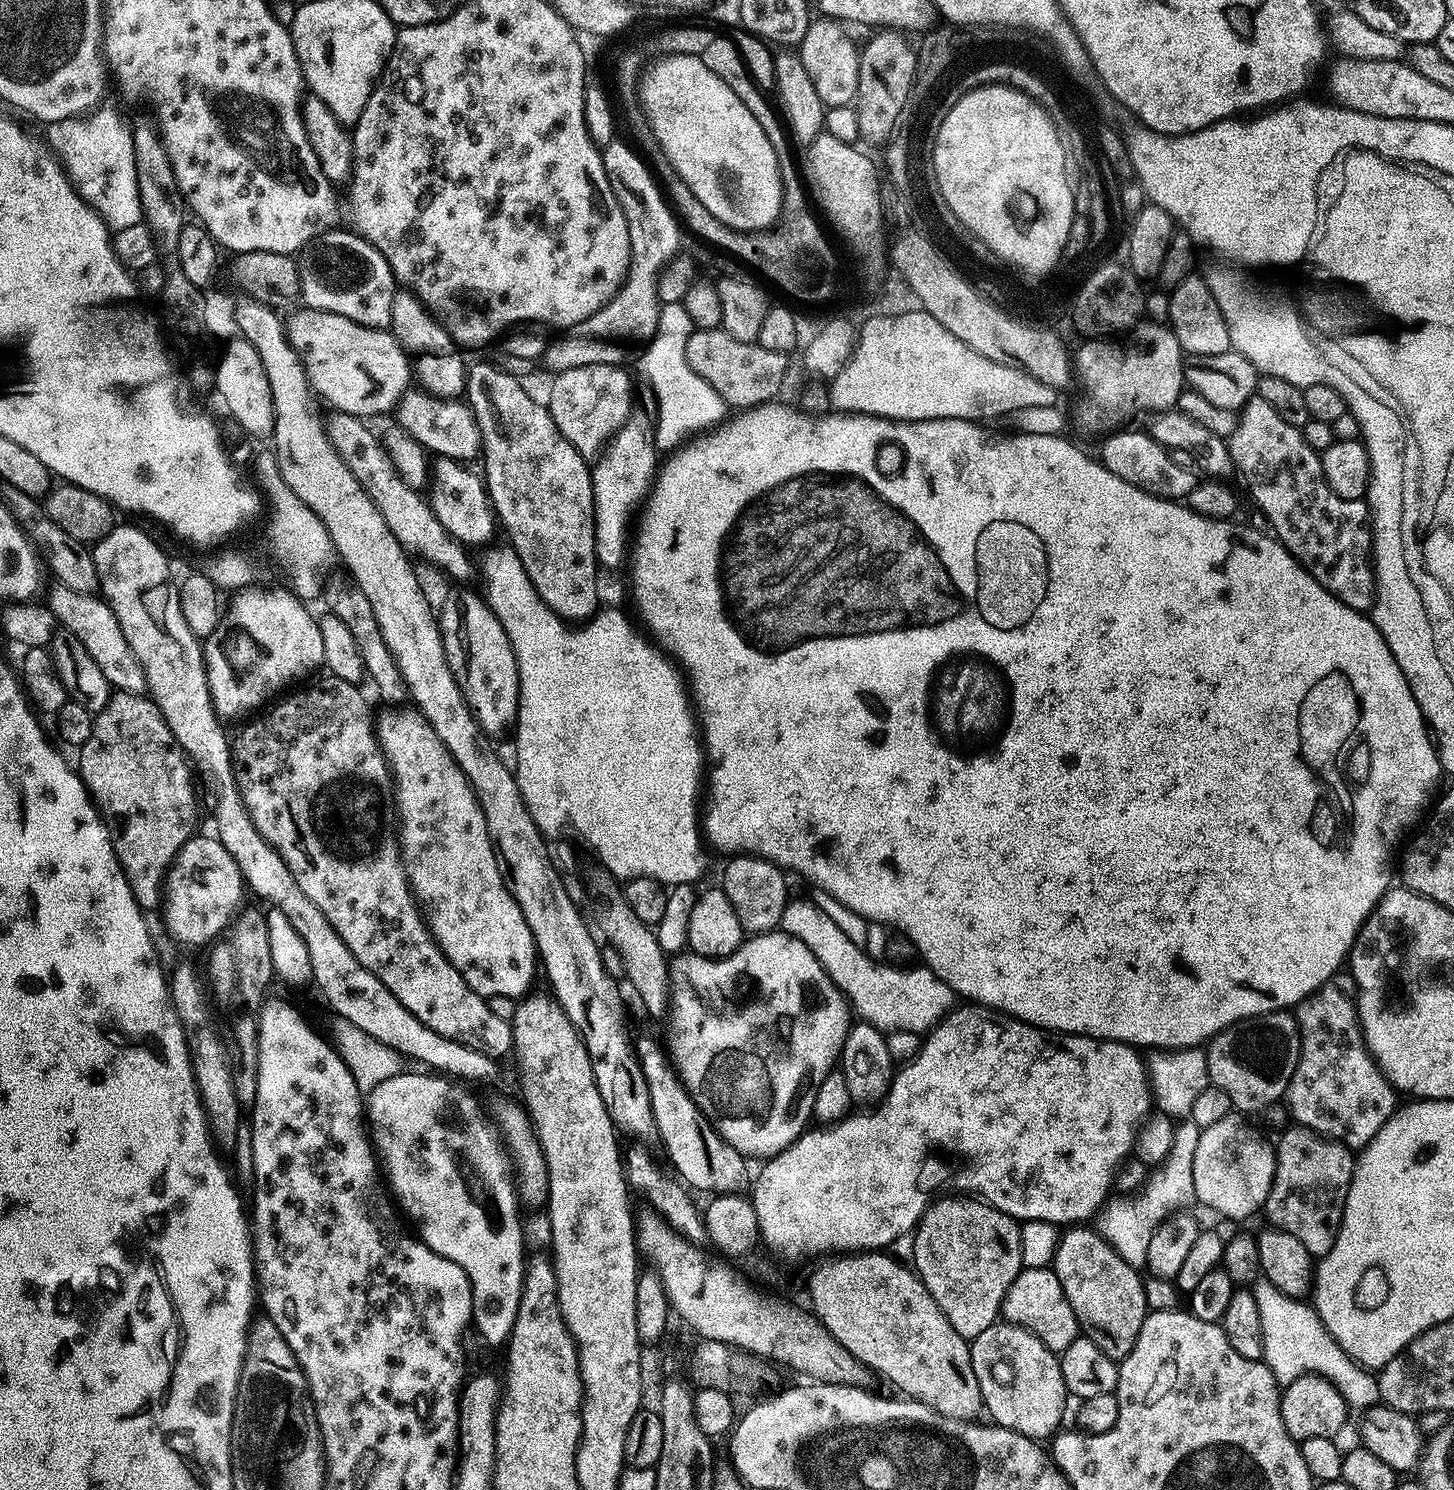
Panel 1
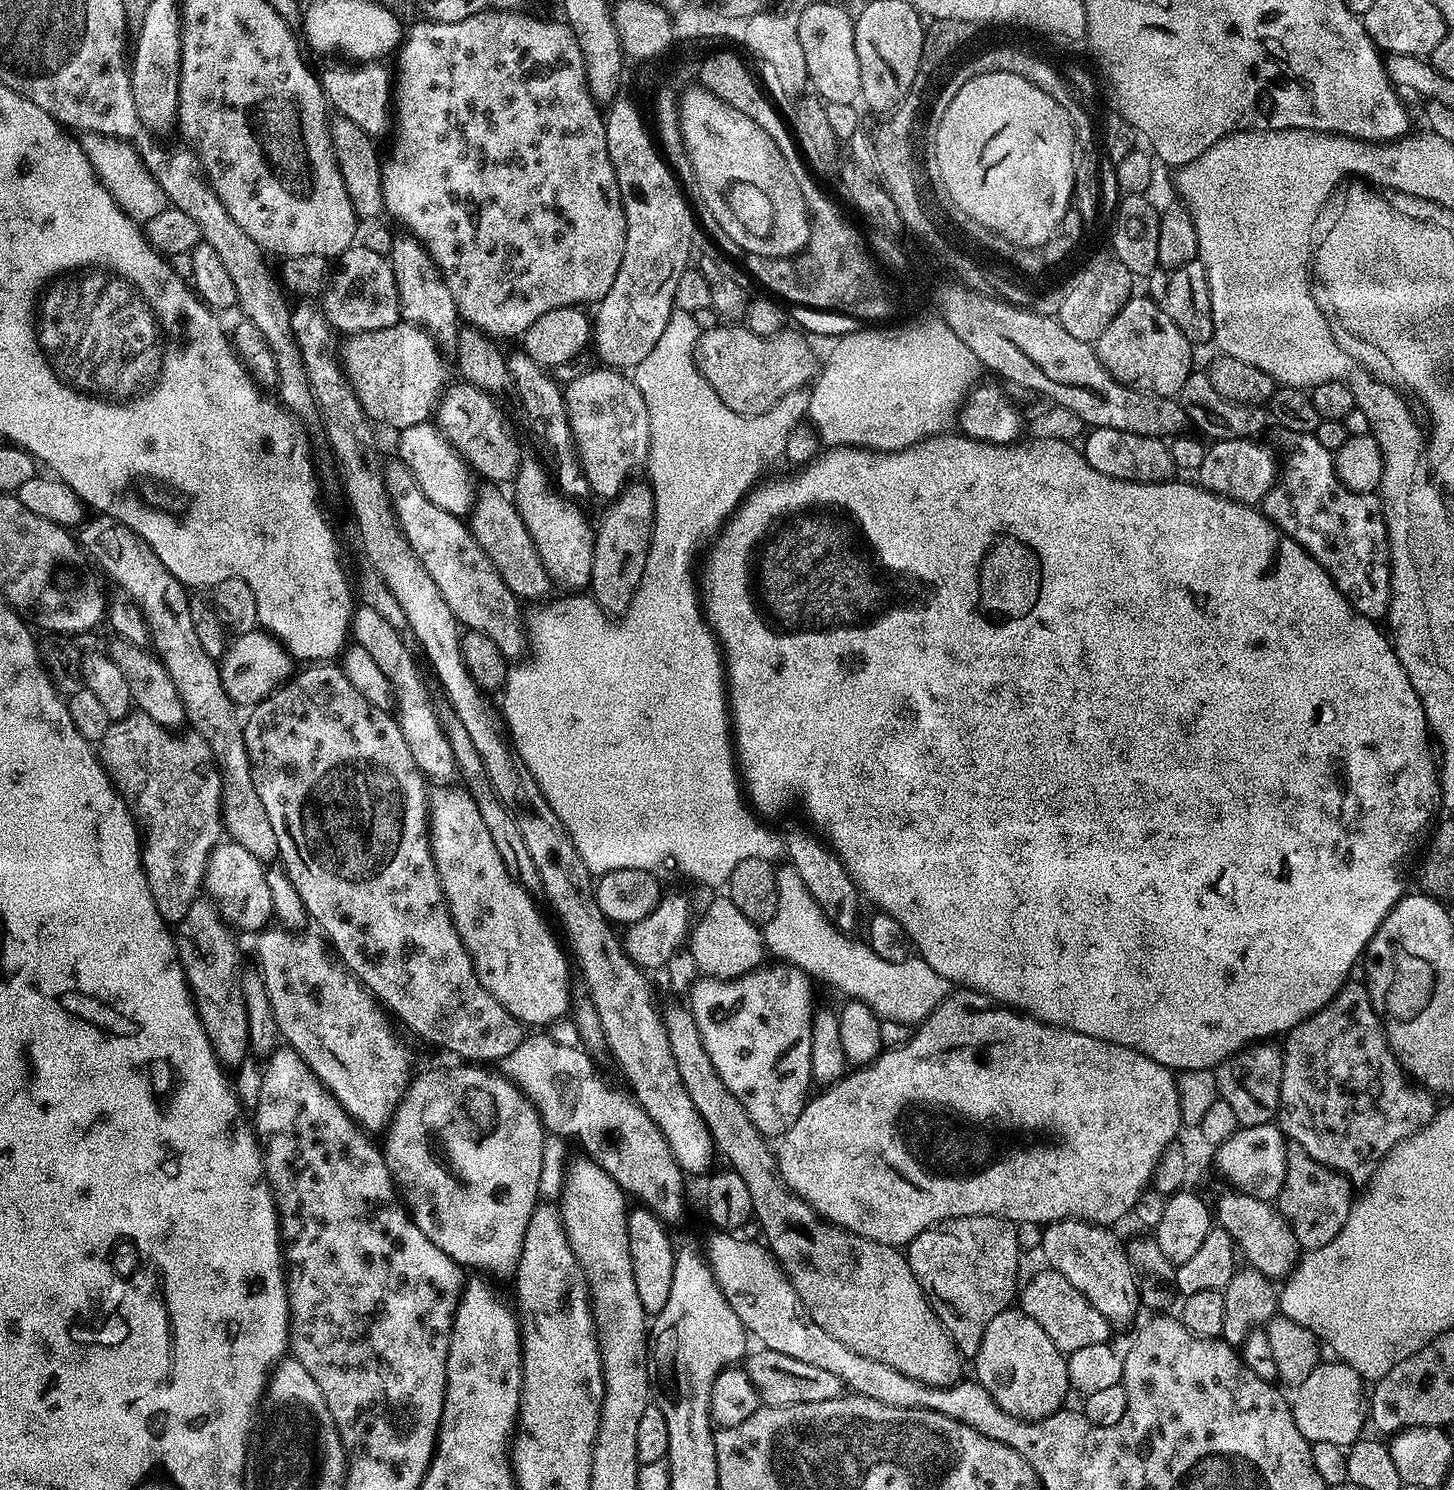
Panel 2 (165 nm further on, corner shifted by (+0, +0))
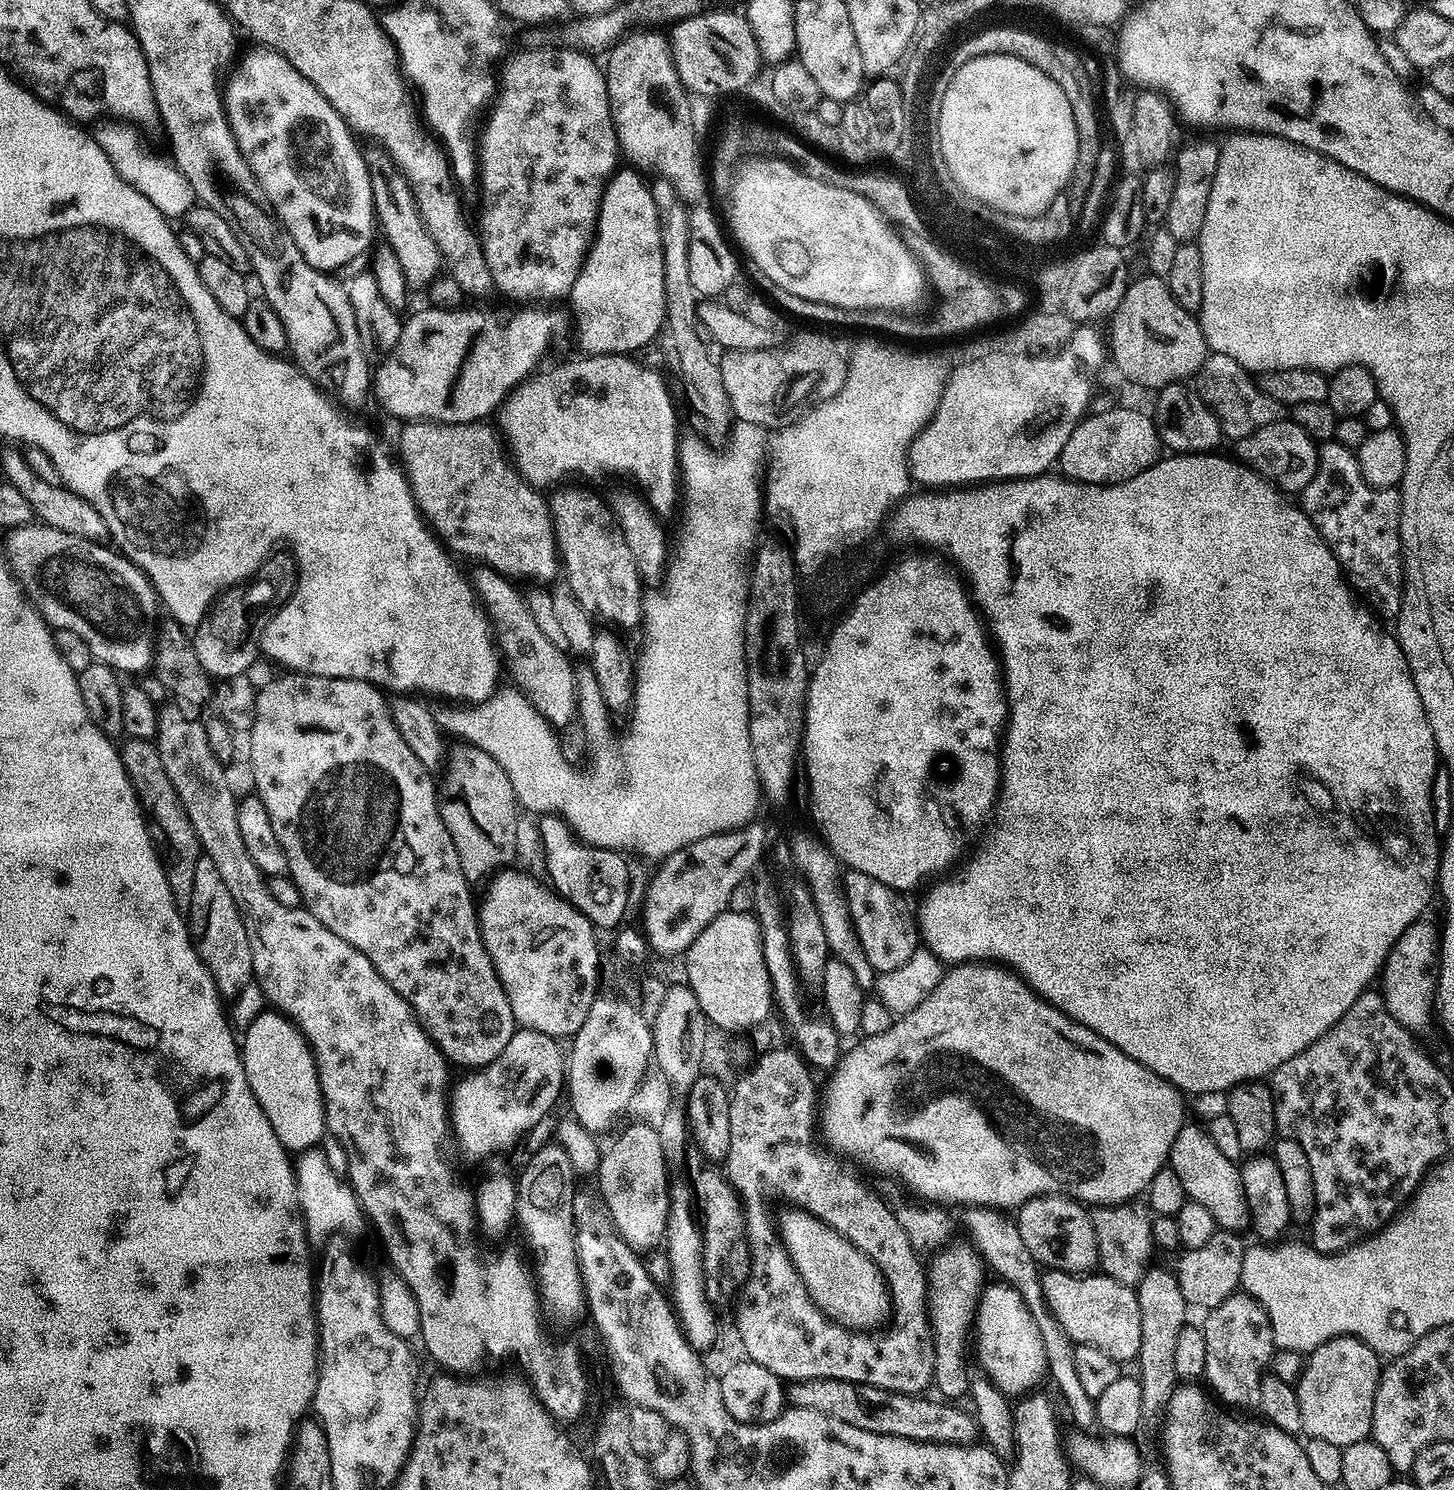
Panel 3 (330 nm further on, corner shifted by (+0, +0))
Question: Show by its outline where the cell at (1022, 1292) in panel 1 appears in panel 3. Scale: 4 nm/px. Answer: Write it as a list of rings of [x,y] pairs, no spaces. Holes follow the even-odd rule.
[[[1057,1268],[1045,1271],[1040,1281],[1049,1314],[1073,1345],[1094,1346],[1094,1350],[1102,1350],[1102,1354],[1110,1354],[1118,1362],[1135,1361],[1139,1357],[1142,1318],[1138,1298],[1129,1285],[1103,1274],[1077,1274]]]

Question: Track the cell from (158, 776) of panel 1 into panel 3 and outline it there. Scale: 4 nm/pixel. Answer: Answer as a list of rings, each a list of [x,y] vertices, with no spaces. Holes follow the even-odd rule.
[[[128,738],[119,745],[122,766],[132,783],[132,789],[140,799],[140,806],[151,820],[152,839],[163,857],[164,871],[177,908],[187,910],[194,894],[194,870],[202,855],[200,838],[196,833],[180,795],[174,790],[166,770],[162,766],[160,751],[152,740]]]

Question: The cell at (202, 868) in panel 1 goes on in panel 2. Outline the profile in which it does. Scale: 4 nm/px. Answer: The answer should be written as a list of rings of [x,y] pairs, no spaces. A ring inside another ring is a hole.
[[[221,842],[213,850],[212,857],[208,859],[208,869],[204,872],[207,893],[216,901],[221,915],[229,925],[237,929],[245,928],[249,934],[263,929],[273,919],[270,886],[266,886],[264,870],[265,865],[254,858],[254,854],[246,850],[246,846],[235,842]]]

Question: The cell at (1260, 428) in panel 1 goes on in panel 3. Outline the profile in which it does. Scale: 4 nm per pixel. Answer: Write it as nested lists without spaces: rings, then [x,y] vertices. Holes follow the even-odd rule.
[[[1333,438],[1319,445],[1314,478],[1310,478],[1310,482],[1306,482],[1304,489],[1298,493],[1298,506],[1304,511],[1306,518],[1310,518],[1310,522],[1316,527],[1321,538],[1330,546],[1334,558],[1344,570],[1349,588],[1365,605],[1374,609],[1377,617],[1388,622],[1395,621],[1404,597],[1399,491],[1396,488],[1370,487],[1366,478],[1362,478],[1355,451],[1342,446],[1342,442]]]

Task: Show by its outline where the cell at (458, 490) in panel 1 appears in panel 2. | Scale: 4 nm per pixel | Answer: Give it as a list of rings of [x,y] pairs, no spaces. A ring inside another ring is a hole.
[[[488,482],[483,485],[485,488],[475,493],[474,503],[470,513],[470,527],[472,537],[478,542],[478,546],[486,554],[486,558],[490,558],[490,562],[494,566],[494,570],[498,570],[498,574],[502,578],[502,582],[506,582],[506,586],[510,586],[510,590],[521,602],[527,600],[540,600],[536,602],[544,602],[549,599],[548,591],[554,588],[554,581],[549,576],[546,566],[542,562],[542,558],[538,554],[536,544],[532,541],[530,530],[526,530],[526,526],[520,517],[520,511],[516,509],[513,497],[503,492],[501,485],[496,482]]]

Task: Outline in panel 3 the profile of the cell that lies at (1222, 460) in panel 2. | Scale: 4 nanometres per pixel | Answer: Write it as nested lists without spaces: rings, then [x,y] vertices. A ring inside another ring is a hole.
[[[1281,418],[1266,426],[1256,428],[1246,438],[1235,441],[1235,459],[1252,472],[1257,472],[1260,479],[1269,480],[1284,494],[1298,494],[1314,478],[1318,464],[1318,444],[1302,426],[1290,418]]]

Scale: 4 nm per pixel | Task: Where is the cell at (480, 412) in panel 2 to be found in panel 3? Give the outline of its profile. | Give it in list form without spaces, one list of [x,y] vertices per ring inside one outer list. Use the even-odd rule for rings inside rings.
[[[628,354],[618,356],[584,356],[580,360],[568,360],[565,364],[549,367],[548,380],[541,380],[538,374],[533,375],[536,384],[525,379],[528,388],[517,384],[504,397],[498,408],[500,414],[499,435],[514,461],[514,467],[527,484],[537,490],[544,490],[547,484],[564,476],[567,472],[602,472],[612,470],[619,472],[622,468],[633,467],[642,470],[656,484],[658,491],[671,493],[673,491],[672,478],[677,475],[677,445],[676,412],[672,409],[672,400],[668,397],[668,390],[664,380],[652,368],[642,365]],[[568,380],[596,380],[592,384],[592,392],[588,392],[588,400],[580,404],[572,404],[568,396],[572,396],[572,388],[568,388]],[[540,392],[552,392],[552,408],[548,408],[548,396],[540,396]]]

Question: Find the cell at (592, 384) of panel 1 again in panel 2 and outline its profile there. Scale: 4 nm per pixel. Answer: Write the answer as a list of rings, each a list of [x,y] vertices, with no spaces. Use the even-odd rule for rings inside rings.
[[[595,366],[582,377],[563,385],[562,393],[572,431],[571,443],[574,445],[576,459],[580,461],[580,471],[587,491],[601,496],[604,502],[612,502],[625,491],[632,472],[639,468],[641,471],[645,467],[650,442],[650,418],[647,417],[646,402],[632,378],[623,371],[607,366]]]

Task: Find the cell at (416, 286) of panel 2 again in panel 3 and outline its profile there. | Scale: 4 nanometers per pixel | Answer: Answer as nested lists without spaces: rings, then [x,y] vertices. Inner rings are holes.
[[[372,148],[370,150],[364,152],[364,161],[366,170],[370,174],[372,209],[376,212],[379,231],[384,231],[383,239],[390,246],[390,250],[394,250],[409,289],[428,288],[437,281],[442,272],[438,246],[434,246],[434,238],[430,238],[418,214],[418,206],[408,179],[398,170],[396,164],[389,159],[383,149]]]

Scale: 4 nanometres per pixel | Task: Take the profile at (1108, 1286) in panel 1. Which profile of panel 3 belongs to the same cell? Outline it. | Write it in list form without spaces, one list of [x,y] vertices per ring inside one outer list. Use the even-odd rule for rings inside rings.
[[[1039,1196],[1021,1205],[1015,1213],[1014,1219],[1018,1226],[1018,1234],[1022,1234],[1022,1242],[1026,1242],[1026,1250],[1030,1250],[1030,1254],[1036,1259],[1037,1265],[1048,1270],[1057,1268],[1063,1272],[1088,1274],[1100,1264],[1100,1250],[1096,1241],[1096,1231],[1092,1225],[1089,1209],[1085,1205],[1066,1196]]]

